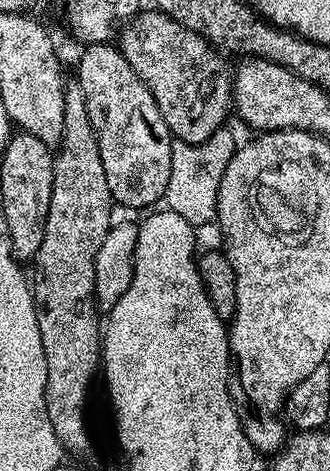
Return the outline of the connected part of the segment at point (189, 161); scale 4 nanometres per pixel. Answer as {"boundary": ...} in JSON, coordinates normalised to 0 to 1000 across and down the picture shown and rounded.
{"boundary":[[[667,270],[633,297],[606,308],[576,308],[564,301],[530,299],[518,323],[515,391],[497,418],[506,444],[539,452],[588,484],[652,469],[661,399],[670,397],[673,372],[685,352],[721,316],[697,274]]]}

